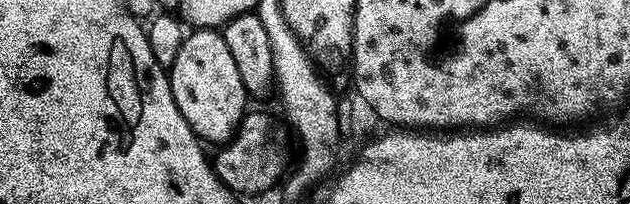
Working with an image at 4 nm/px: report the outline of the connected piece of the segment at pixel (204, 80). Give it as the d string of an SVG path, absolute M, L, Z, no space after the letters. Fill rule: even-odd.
M194 28L189 31L180 48L176 52L176 60L168 67L172 96L176 100L176 108L188 120L192 132L198 135L203 143L218 142L225 144L234 137L238 125L242 123L243 114L247 113L248 95L244 88L244 80L240 80L240 71L236 68L236 60L232 60L232 52L228 52L228 44L224 44L224 36L214 28Z

